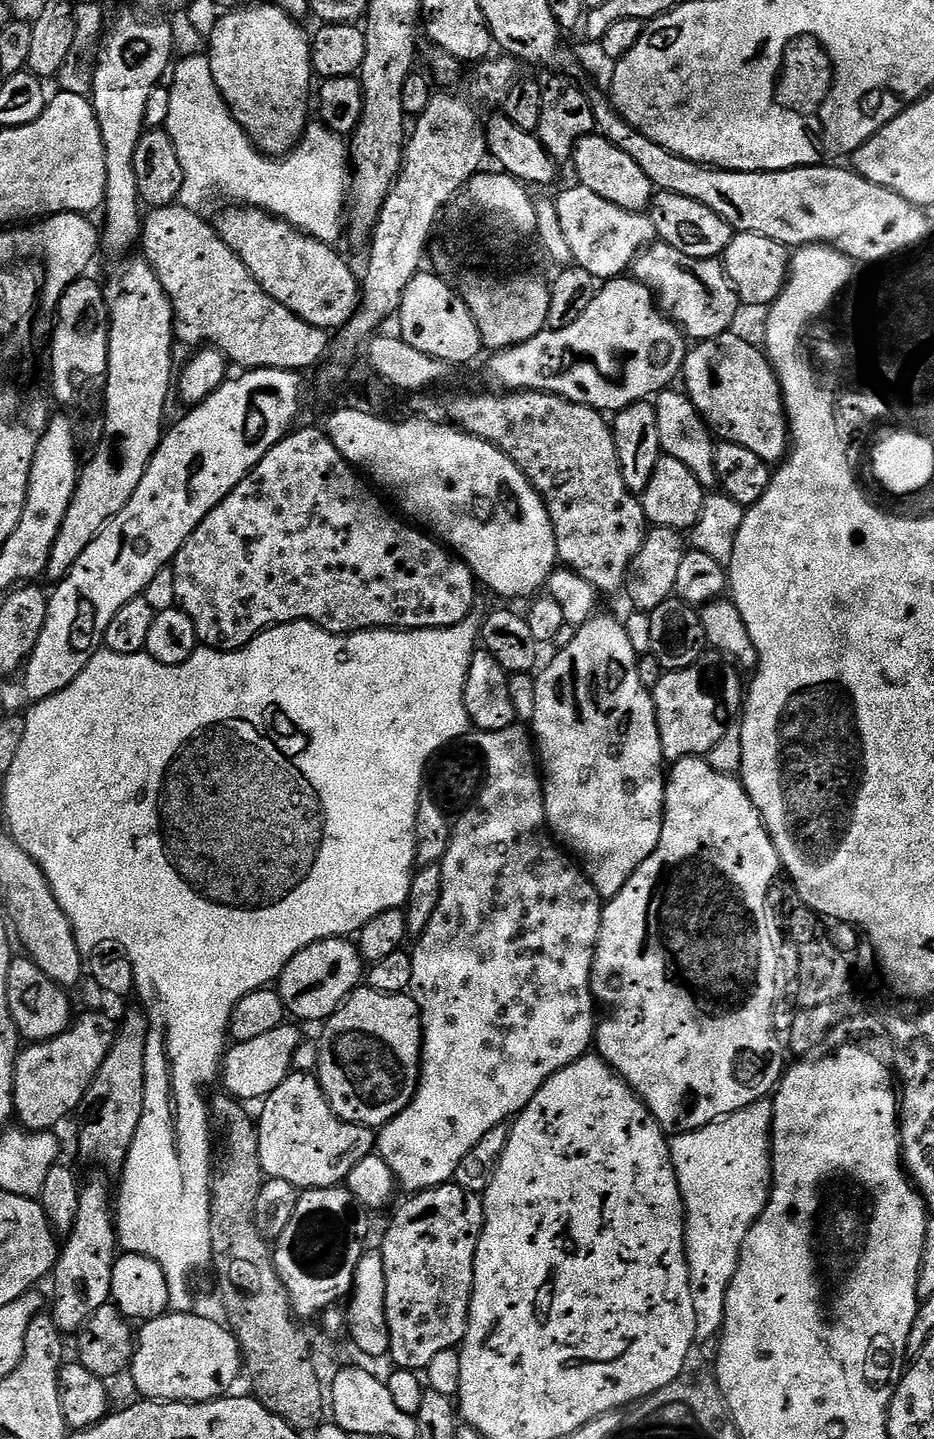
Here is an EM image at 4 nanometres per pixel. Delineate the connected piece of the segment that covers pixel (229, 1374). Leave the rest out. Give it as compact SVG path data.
M169 1311L139 1325L130 1373L132 1384L143 1399L205 1404L208 1400L221 1399L240 1372L242 1376L242 1353L235 1336L219 1319L196 1315L195 1311Z

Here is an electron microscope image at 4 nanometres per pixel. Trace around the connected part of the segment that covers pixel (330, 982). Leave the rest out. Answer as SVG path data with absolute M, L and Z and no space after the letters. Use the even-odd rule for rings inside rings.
M351 939L319 940L306 946L306 950L290 958L278 981L285 1013L289 1017L297 1016L292 1017L297 1021L327 1020L344 1005L348 995L361 987L365 972L366 964L360 959L360 949Z

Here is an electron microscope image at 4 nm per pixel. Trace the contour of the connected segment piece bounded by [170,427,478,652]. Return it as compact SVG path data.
M300 428L284 436L268 451L266 458L258 462L238 486L234 486L225 500L190 534L190 538L178 550L170 567L174 574L175 599L179 607L194 622L194 630L198 634L200 644L205 649L217 652L236 652L244 648L259 632L268 628L276 628L280 624L293 624L296 620L308 620L328 632L347 634L361 630L411 630L414 628L453 628L455 624L463 624L469 619L472 607L476 604L476 588L478 581L468 569L467 564L459 556L453 554L445 545L437 542L427 531L405 522L395 520L384 509L384 504L371 492L373 489L362 479L361 473L353 468L347 460L338 454L334 442L330 442L327 431L320 428Z

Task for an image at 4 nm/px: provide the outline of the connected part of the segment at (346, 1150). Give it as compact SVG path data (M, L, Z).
M293 1072L278 1090L264 1097L264 1102L262 1116L255 1123L265 1177L290 1182L297 1190L334 1188L347 1181L350 1170L362 1158L376 1152L377 1133L338 1118L311 1072Z

